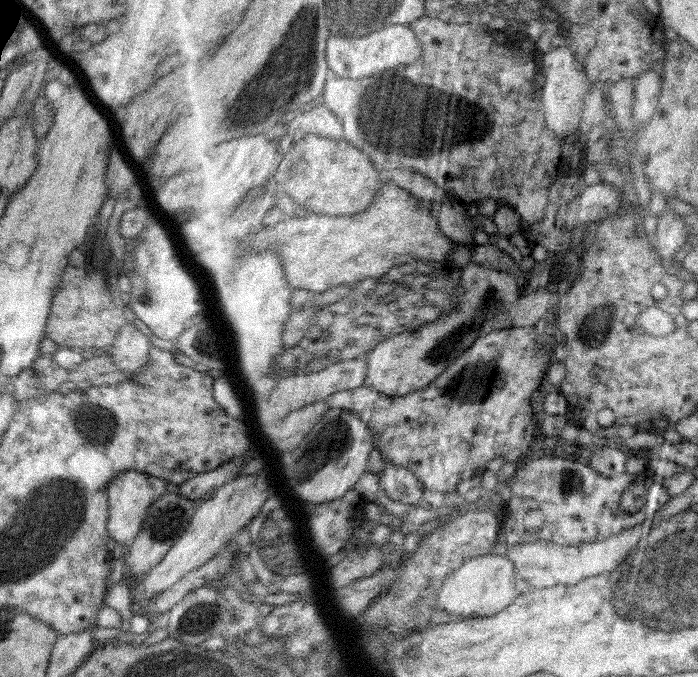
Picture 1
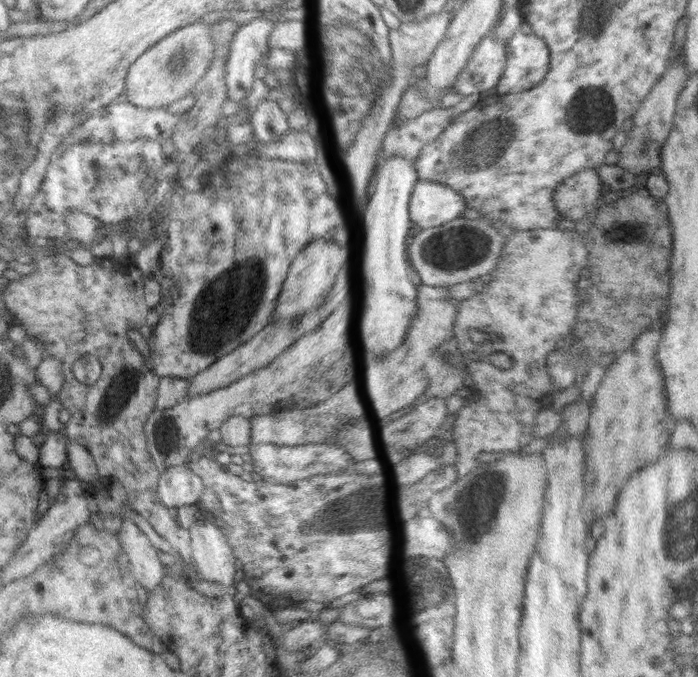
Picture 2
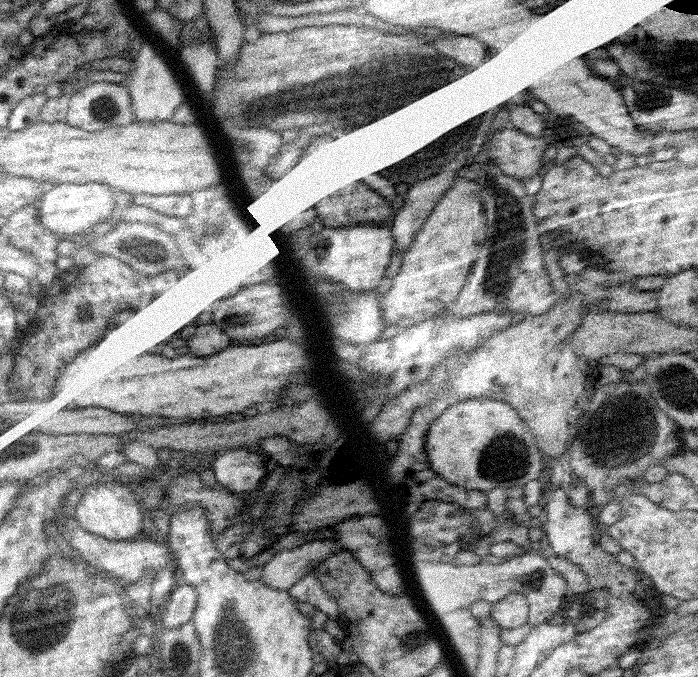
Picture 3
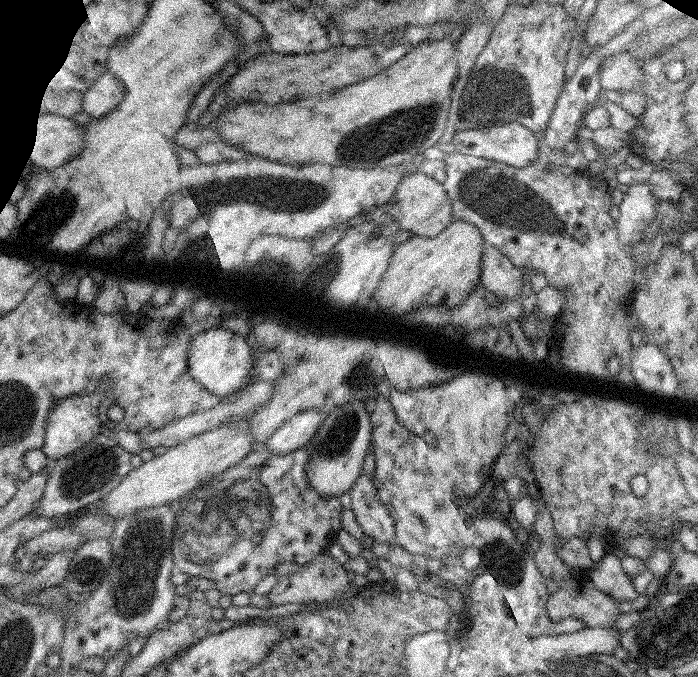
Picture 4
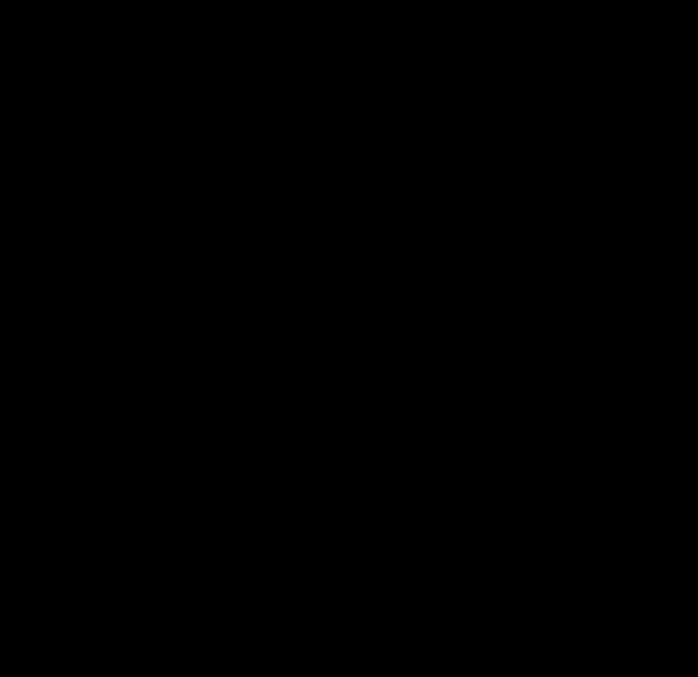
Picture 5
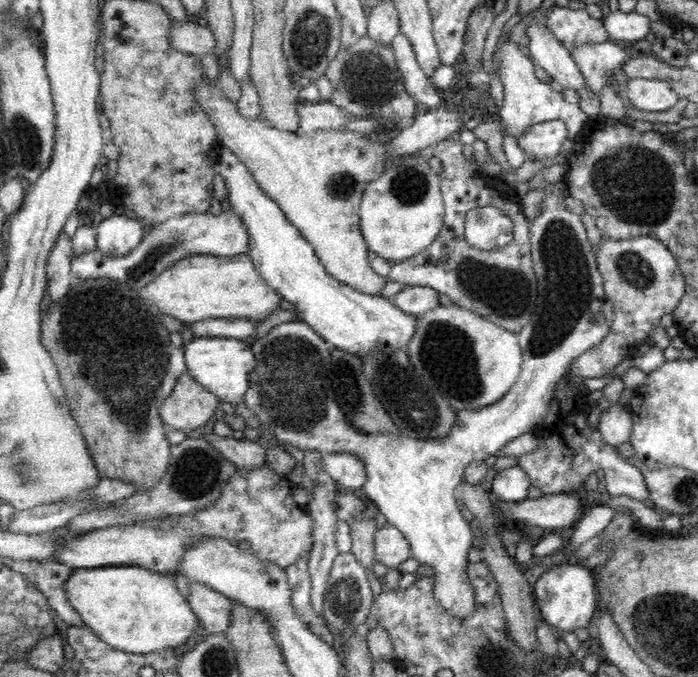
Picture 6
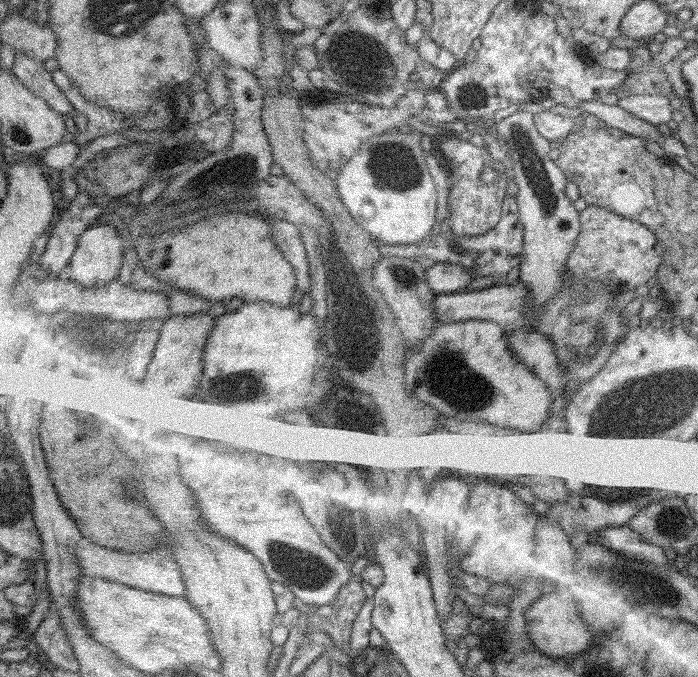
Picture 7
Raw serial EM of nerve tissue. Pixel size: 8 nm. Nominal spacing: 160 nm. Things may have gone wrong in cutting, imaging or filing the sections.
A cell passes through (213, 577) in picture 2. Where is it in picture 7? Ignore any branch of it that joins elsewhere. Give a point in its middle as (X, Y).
(26, 122)

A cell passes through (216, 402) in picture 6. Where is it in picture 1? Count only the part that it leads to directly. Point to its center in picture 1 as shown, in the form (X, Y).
(332, 178)

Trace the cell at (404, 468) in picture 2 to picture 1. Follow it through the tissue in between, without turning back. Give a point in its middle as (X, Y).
(317, 121)

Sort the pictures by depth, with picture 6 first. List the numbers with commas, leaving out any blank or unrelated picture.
6, 3, 7, 4, 1, 2

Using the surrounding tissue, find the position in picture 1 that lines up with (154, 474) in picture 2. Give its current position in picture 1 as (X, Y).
(586, 233)

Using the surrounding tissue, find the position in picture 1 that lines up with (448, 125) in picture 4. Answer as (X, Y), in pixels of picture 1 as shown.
(327, 52)

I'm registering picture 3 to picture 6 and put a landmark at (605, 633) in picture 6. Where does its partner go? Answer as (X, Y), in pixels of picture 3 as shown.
(56, 530)

